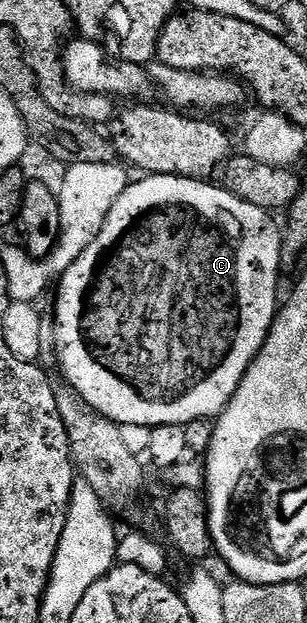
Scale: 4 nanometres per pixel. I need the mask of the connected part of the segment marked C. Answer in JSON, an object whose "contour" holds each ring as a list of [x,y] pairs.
{"contour":[[[153,174],[151,176],[141,177],[141,182],[133,181],[122,192],[122,196],[118,196],[118,200],[114,200],[114,208],[110,208],[110,212],[106,216],[106,220],[102,224],[102,228],[97,231],[97,238],[88,244],[87,248],[74,264],[71,264],[66,273],[58,279],[58,287],[60,291],[56,294],[56,310],[54,309],[54,317],[56,319],[56,350],[58,357],[58,370],[65,382],[76,390],[76,395],[86,403],[90,408],[94,408],[102,416],[106,416],[111,422],[119,422],[121,427],[128,425],[142,425],[148,427],[158,427],[164,425],[176,425],[185,427],[188,422],[202,420],[208,418],[215,420],[219,418],[220,413],[228,407],[228,401],[234,396],[234,392],[238,388],[238,384],[242,384],[242,376],[246,376],[246,372],[250,368],[250,364],[258,356],[258,352],[262,348],[262,344],[268,339],[268,333],[272,327],[272,321],[278,313],[278,301],[276,302],[276,289],[280,286],[280,277],[282,271],[280,268],[280,239],[281,231],[276,230],[276,226],[272,223],[273,215],[269,211],[262,208],[254,208],[254,204],[246,204],[246,200],[242,200],[238,196],[234,196],[223,185],[211,186],[213,183],[208,180],[198,178],[178,178],[174,174]]]}

